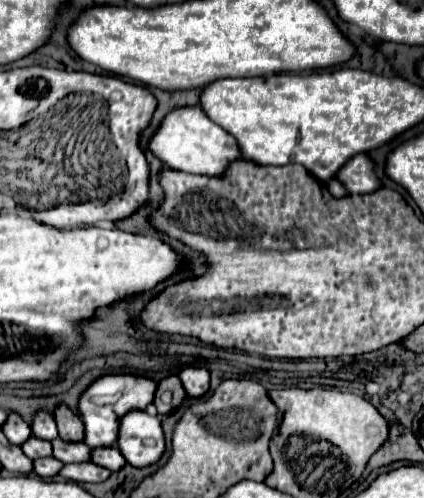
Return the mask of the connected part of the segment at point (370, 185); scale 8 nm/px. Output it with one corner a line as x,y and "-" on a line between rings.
365,154
349,158
335,174
349,194
365,194
379,188
379,178
375,176
373,162

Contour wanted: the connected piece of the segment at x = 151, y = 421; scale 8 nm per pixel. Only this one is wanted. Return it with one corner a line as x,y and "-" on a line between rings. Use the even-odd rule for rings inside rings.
145,410
127,412
119,424
117,448
131,466
143,468
155,464
165,450
159,418

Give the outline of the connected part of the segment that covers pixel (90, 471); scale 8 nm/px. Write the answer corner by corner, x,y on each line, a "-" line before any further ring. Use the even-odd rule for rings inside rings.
77,462
77,464
65,464
59,474
75,482
103,482
111,472
93,462

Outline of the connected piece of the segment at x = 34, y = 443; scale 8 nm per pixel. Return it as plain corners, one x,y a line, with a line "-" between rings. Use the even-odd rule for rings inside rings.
31,436
29,440
25,440
25,444
21,444
21,450
31,458
41,458
41,456
51,456
53,450
51,450
51,442
45,442
41,438
35,438

